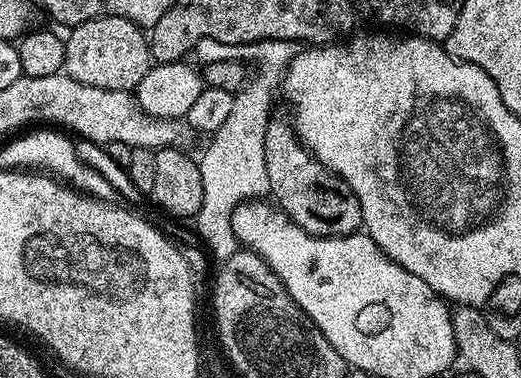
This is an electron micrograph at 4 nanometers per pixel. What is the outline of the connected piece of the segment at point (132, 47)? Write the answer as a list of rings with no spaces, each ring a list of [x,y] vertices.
[[[105,16],[89,20],[69,29],[65,41],[65,75],[76,82],[84,82],[84,86],[133,93],[140,86],[140,78],[144,78],[152,66],[147,33],[128,18]]]

